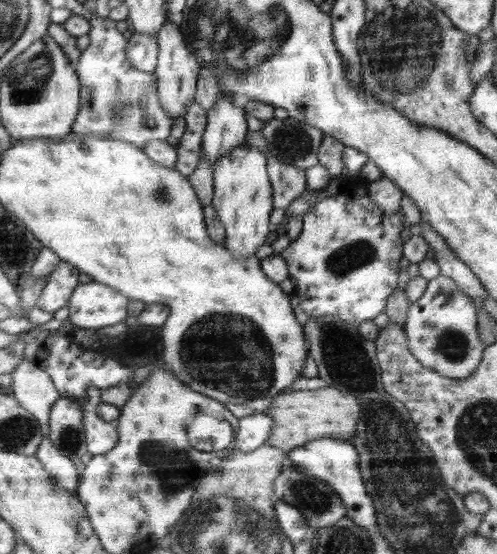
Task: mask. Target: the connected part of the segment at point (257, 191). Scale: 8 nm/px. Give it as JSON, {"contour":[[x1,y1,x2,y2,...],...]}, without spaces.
{"contour":[[248,141,234,147,212,165,214,188,212,207,224,224,224,246,240,257,252,257,264,244,270,232,270,214,273,211,273,188,266,170,266,155]]}

